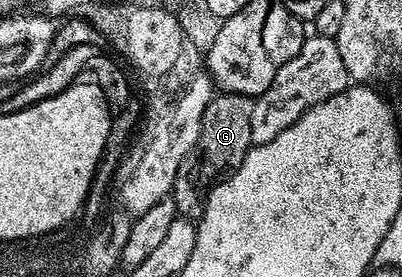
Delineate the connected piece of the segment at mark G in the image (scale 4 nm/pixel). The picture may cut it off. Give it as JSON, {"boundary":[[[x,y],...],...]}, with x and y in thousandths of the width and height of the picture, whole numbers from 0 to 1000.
{"boundary":[[[537,332],[535,350],[510,386],[500,444],[500,487],[490,516],[455,567],[450,603],[440,603],[440,646],[425,679],[425,715],[435,726],[438,773],[468,791],[493,791],[515,744],[515,708],[537,664],[590,617],[614,549],[629,534],[624,516],[624,433],[634,354],[597,336]]]}

